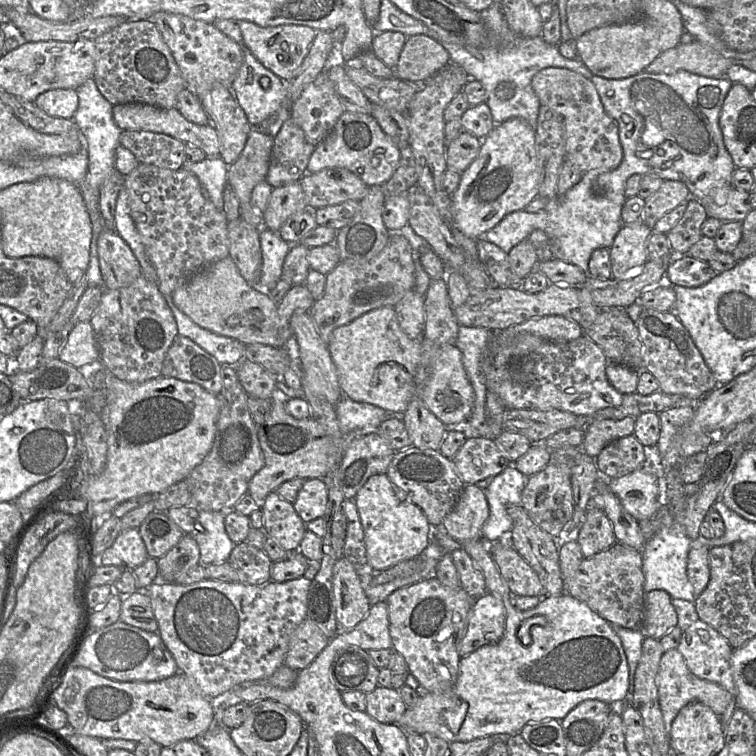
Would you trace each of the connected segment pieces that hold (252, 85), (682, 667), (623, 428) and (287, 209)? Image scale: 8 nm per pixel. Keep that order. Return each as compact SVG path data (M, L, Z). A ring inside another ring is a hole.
M220 19L216 20L213 24L223 34L235 41L243 52L243 64L232 82L231 89L235 99L245 112L246 117L252 126L252 130L264 132L275 137L281 130L285 121L290 118L290 101L287 92L288 81L283 81L283 79L265 68L263 64L256 59L244 43L238 22ZM271 115L277 115L277 120L267 128L261 127L261 122Z
M677 648L663 653L657 674L657 688L665 731L668 735L670 734L674 718L685 705L691 702L700 702L709 707L720 717L734 699L734 695L720 685L700 679L692 674L687 668L684 658Z
M633 417L591 421L584 429L581 449L587 455L596 458L609 443L633 435L634 428L635 418Z
M299 181L273 188L267 206L261 214L262 227L279 232L293 214L305 210L305 195Z

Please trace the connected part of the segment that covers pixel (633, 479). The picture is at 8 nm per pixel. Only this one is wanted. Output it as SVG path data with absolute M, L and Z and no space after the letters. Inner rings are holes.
M642 468L607 480L608 488L637 521L651 518L661 507L657 478Z

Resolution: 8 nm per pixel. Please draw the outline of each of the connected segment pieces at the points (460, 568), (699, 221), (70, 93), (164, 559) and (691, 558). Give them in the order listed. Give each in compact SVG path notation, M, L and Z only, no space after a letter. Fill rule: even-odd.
M461 547L451 551L451 556L458 572L460 587L473 599L487 593L483 573L471 556Z
M690 198L683 217L666 234L675 255L688 255L690 248L703 237L702 227L707 218L700 202Z
M52 89L38 95L34 103L50 116L73 119L79 98L75 89Z
M184 535L176 546L157 559L157 581L176 582L179 577L197 566L199 559L200 550L197 542L191 535Z
M701 536L692 541L687 560L687 577L696 599L709 582L709 547L708 540Z

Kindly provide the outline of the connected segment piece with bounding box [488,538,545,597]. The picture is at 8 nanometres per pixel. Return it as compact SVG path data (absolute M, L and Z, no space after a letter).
M507 538L493 541L488 545L512 596L545 596L545 590L536 572L518 554Z

